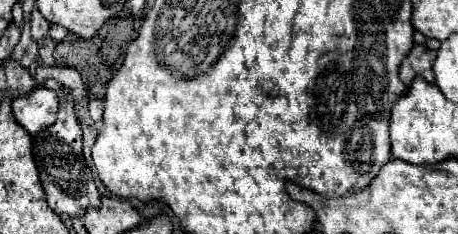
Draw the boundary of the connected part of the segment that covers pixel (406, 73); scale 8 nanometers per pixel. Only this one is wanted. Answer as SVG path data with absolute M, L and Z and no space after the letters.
M422 44L412 46L410 54L406 54L406 58L402 60L400 66L400 78L406 86L410 86L414 76L422 76L426 82L434 82L434 72L432 72L432 64L436 58L436 50L430 50Z

